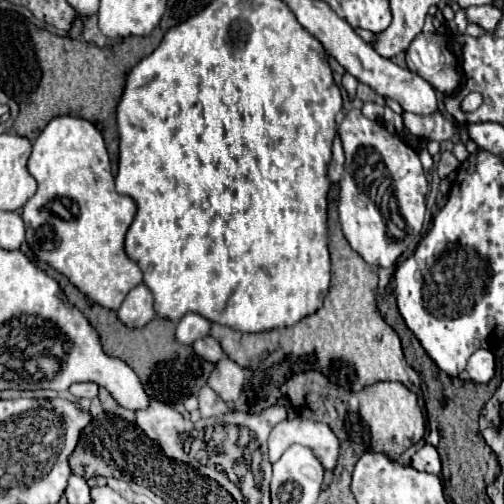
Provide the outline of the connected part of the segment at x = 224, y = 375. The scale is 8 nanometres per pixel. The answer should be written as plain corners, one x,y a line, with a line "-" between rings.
222,359
216,363
212,375
208,377
208,385
218,393
220,399
228,401
238,401
244,385
244,369
238,367
230,359

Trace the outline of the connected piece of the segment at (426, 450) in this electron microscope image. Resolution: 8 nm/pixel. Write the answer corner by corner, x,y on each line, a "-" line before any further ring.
424,445
420,447
414,457
412,457
412,467
418,471
426,471
426,473
434,473
440,475
440,457
438,451
432,445

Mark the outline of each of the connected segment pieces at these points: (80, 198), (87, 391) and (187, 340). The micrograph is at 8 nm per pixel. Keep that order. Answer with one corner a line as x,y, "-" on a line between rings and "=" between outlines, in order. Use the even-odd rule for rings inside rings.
70,115
54,117
34,141
28,159
28,171
36,179
38,191
26,201
22,209
22,219
26,223
26,241
40,261
48,263
58,273
68,277
68,281
94,303
116,311
126,293
142,283
142,271
124,253
124,235
136,215
136,203
130,197
116,193
110,169
112,167
104,139
90,121
=
74,383
70,387
70,393
78,399
82,399
82,397
94,399
94,397
98,397
98,385
96,383
=
188,313
180,319
180,323
176,327
176,337
178,337
178,343
192,345
196,339
206,337
208,331
210,331
210,321
208,319
204,319
198,313

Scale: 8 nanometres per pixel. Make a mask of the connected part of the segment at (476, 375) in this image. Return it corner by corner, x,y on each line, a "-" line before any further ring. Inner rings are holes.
478,349
478,353
470,357
466,371
474,383
488,383
494,375
494,355
486,349

